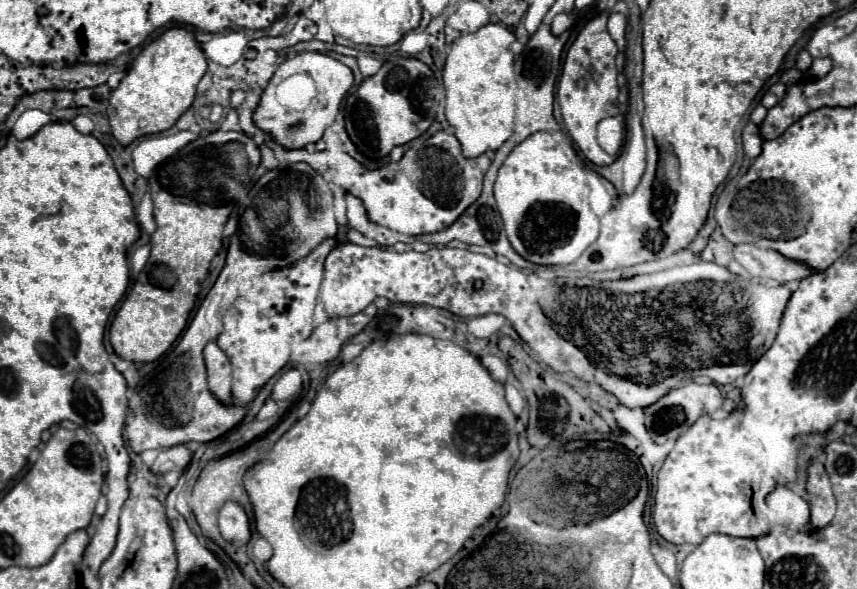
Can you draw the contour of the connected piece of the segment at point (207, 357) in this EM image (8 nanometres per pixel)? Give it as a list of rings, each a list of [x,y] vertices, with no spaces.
[[[208,342],[204,348],[204,362],[208,372],[208,388],[210,392],[224,404],[232,402],[230,386],[232,386],[232,368],[228,356],[218,348],[216,342]]]

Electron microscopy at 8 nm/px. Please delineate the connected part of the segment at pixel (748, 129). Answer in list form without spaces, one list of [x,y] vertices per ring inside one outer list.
[[[748,122],[742,130],[742,146],[744,146],[744,152],[746,156],[750,158],[756,158],[760,154],[760,146],[762,146],[762,138],[760,138],[760,130],[756,124]]]

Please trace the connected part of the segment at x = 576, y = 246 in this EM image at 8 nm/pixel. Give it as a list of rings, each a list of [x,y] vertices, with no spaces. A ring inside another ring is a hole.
[[[536,132],[520,142],[498,170],[494,198],[512,248],[534,264],[572,264],[598,238],[600,222],[588,206],[584,170],[566,158],[548,132]]]

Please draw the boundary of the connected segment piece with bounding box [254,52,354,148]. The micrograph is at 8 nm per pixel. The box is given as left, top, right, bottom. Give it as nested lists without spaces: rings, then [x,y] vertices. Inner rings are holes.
[[[302,52],[302,54],[296,54],[287,58],[286,62],[282,62],[278,66],[276,74],[272,76],[268,88],[264,90],[264,94],[260,98],[260,104],[258,104],[256,112],[254,112],[254,122],[264,132],[272,134],[274,140],[278,144],[282,144],[284,148],[304,148],[308,142],[318,142],[322,138],[324,128],[334,122],[334,118],[338,114],[338,108],[340,108],[340,102],[342,102],[344,94],[352,88],[352,84],[354,84],[352,70],[348,66],[344,66],[342,62],[338,62],[336,58],[332,58],[328,54],[322,54],[322,52]],[[298,72],[306,72],[316,82],[316,86],[318,86],[318,96],[310,104],[310,108],[300,110],[300,112],[282,106],[276,100],[276,94],[274,94],[276,86],[286,76],[292,76],[292,74],[298,74]]]

